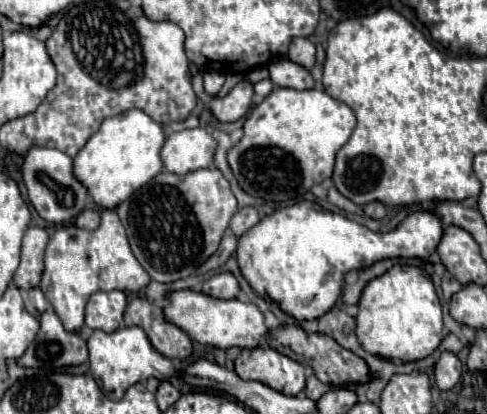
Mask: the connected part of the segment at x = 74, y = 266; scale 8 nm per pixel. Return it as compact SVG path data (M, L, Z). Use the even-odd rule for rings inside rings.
M103 209L101 225L93 231L79 229L75 225L61 227L49 239L49 245L45 249L45 271L41 279L41 291L51 301L55 313L59 315L67 331L83 329L85 305L93 293L107 291L107 287L117 287L119 291L137 293L149 281L151 277L135 259L127 243L125 227L119 221L115 209Z

